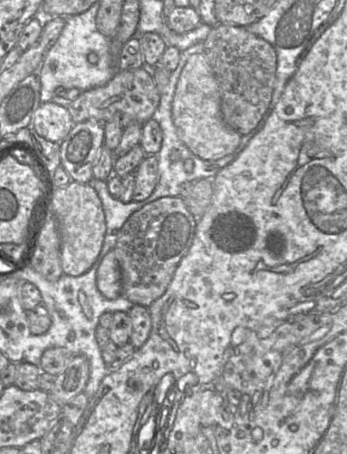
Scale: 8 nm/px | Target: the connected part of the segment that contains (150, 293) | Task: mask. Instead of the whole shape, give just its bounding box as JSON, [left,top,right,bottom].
[114,196,196,307]

